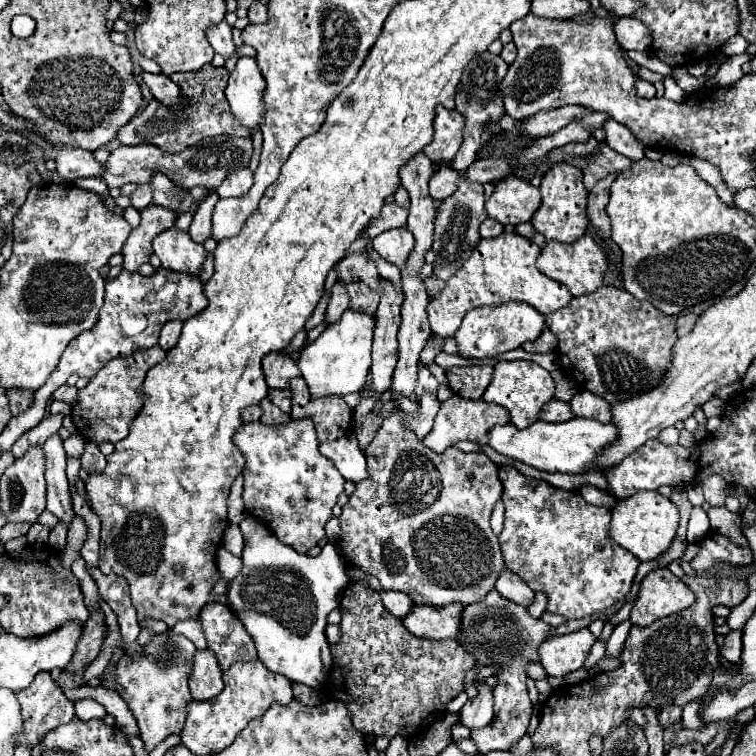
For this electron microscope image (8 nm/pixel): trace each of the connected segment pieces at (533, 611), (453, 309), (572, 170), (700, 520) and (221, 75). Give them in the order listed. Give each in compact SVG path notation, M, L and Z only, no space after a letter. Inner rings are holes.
M537 592L535 593L534 603L532 603L527 610L533 617L540 618L545 612L547 602L548 598L546 594L543 592Z
M502 233L498 237L480 239L470 259L446 281L442 293L428 305L428 321L434 337L454 337L464 315L482 305L500 305L506 301L526 301L540 313L548 315L570 303L568 289L536 269L540 247L518 233Z
M556 163L542 177L540 191L542 191L542 205L530 221L534 229L542 233L546 239L560 243L574 243L576 239L580 239L588 227L588 217L586 217L588 191L582 185L582 171L570 163Z
M694 507L690 521L688 521L688 535L686 535L688 543L700 541L708 531L710 531L710 523L708 523L706 511L702 507Z
M210 63L204 65L198 71L192 73L174 73L172 79L176 79L178 87L182 89L182 95L190 99L190 109L186 113L170 113L162 103L150 101L142 113L138 113L134 119L130 119L126 125L122 125L116 131L116 139L122 145L138 145L138 143L152 143L162 147L162 151L184 151L188 145L198 143L204 137L216 137L216 135L234 135L234 137L250 137L242 125L238 125L230 113L230 105L224 97L224 89L228 83L228 71L226 67L212 67Z

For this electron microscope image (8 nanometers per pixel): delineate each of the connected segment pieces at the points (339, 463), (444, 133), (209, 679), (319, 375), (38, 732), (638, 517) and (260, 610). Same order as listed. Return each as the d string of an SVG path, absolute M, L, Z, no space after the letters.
M354 435L340 437L338 441L320 443L320 453L328 457L336 469L342 473L344 479L358 483L368 477L366 473L366 457L358 447L358 441Z
M438 105L434 119L434 141L422 149L432 163L450 163L462 145L462 115Z
M196 649L188 687L190 687L192 699L198 699L198 701L212 699L224 689L222 671L218 667L218 661L214 653L210 653L208 649Z
M346 309L340 321L328 325L324 333L312 341L306 343L300 351L298 367L302 377L306 379L310 393L314 397L322 395L348 395L354 391L360 391L366 383L368 369L372 365L372 343L374 343L374 329L376 329L376 317L364 311L352 311Z
M48 671L38 673L28 689L16 693L22 705L24 729L16 741L16 745L38 745L50 729L70 723L74 717L74 703L66 699L66 695L54 685Z
M638 491L628 499L622 499L612 509L612 523L610 523L610 535L612 539L628 549L632 555L636 555L640 561L652 561L660 553L664 553L670 547L670 541L676 537L678 529L678 509L676 505L660 495L658 491Z
M246 517L240 523L240 531L244 535L244 551L242 551L242 569L238 577L234 577L228 585L228 607L238 615L238 619L244 623L246 631L256 643L258 659L266 665L272 673L282 673L290 681L304 683L308 687L320 687L324 679L328 677L332 669L332 655L326 639L326 617L332 609L340 606L342 591L348 585L348 577L344 575L344 559L338 553L334 543L328 543L322 547L322 553L318 557L300 555L292 547L280 543L274 533L254 517Z

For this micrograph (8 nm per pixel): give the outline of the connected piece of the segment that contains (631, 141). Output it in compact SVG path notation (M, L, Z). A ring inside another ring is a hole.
M610 119L610 121L606 121L604 131L606 131L606 143L610 147L614 147L618 153L626 155L630 161L638 161L644 157L646 147L632 135L632 131L628 127Z

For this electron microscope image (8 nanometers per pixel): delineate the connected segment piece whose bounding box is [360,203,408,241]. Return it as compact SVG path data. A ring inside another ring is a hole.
M398 203L384 205L382 213L366 225L366 229L360 233L360 237L366 239L366 241L372 241L376 235L380 235L382 231L386 231L390 227L404 227L406 219L408 219L408 209L406 207L400 207Z

